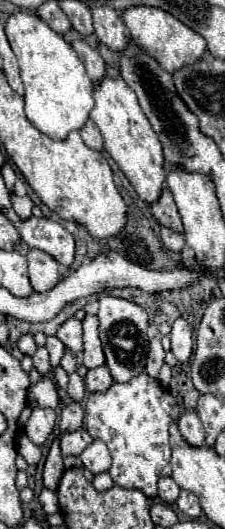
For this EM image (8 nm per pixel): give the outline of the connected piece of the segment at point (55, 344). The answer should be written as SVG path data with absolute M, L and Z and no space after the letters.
M48 337L46 349L50 353L50 365L52 365L52 369L56 369L60 365L62 355L64 355L64 343L58 337Z

